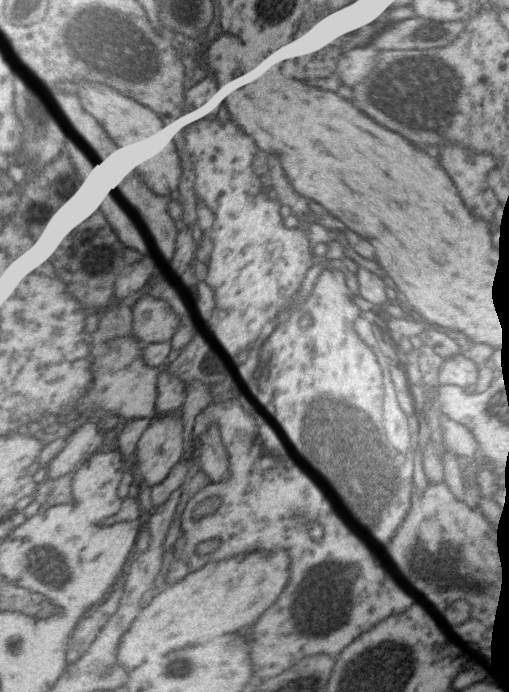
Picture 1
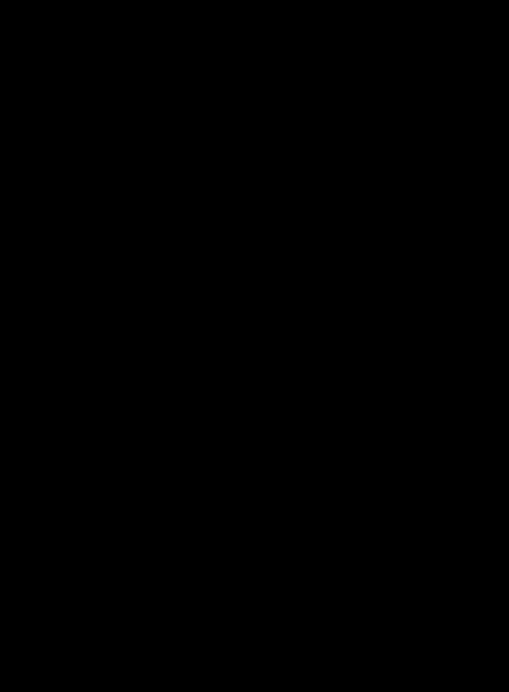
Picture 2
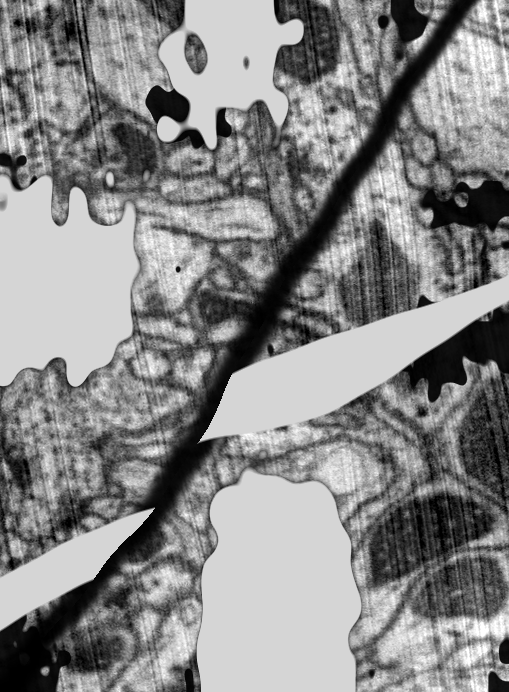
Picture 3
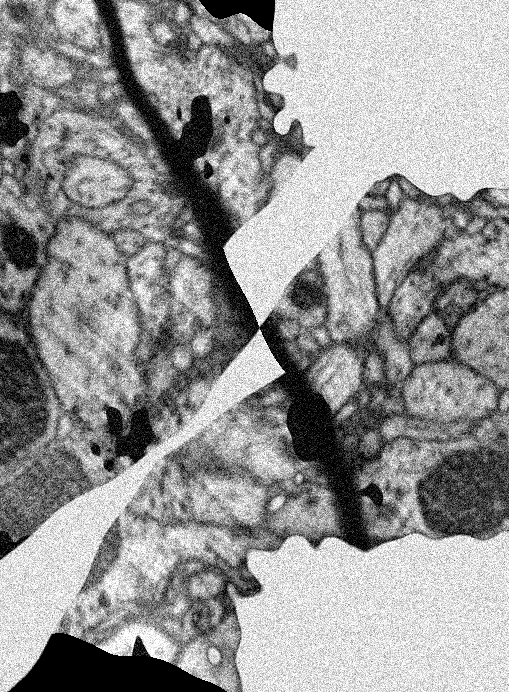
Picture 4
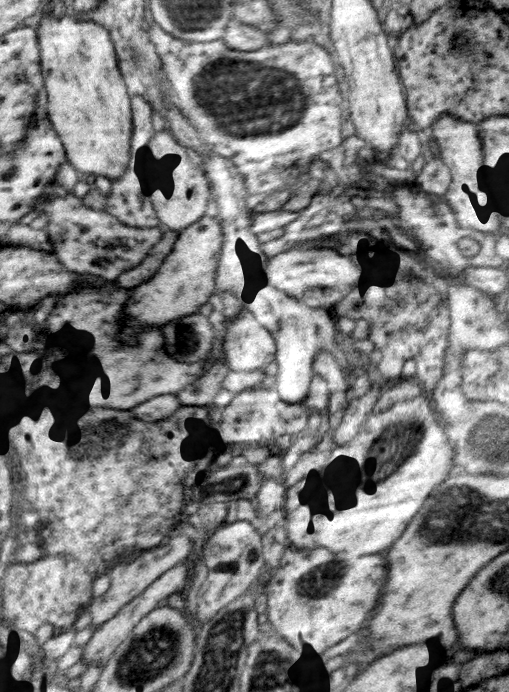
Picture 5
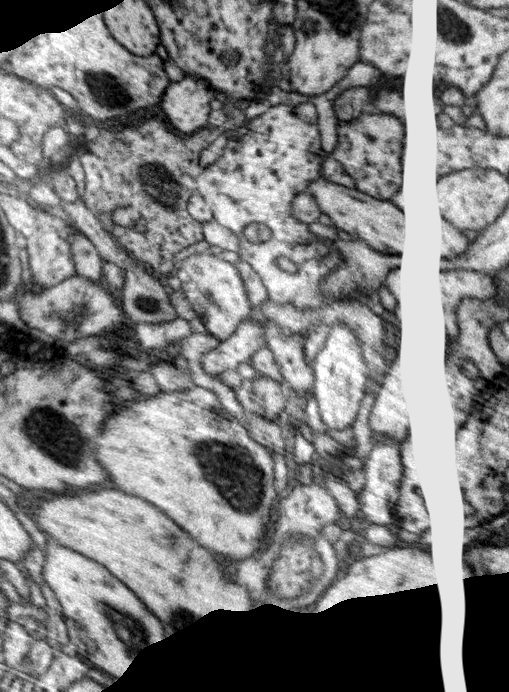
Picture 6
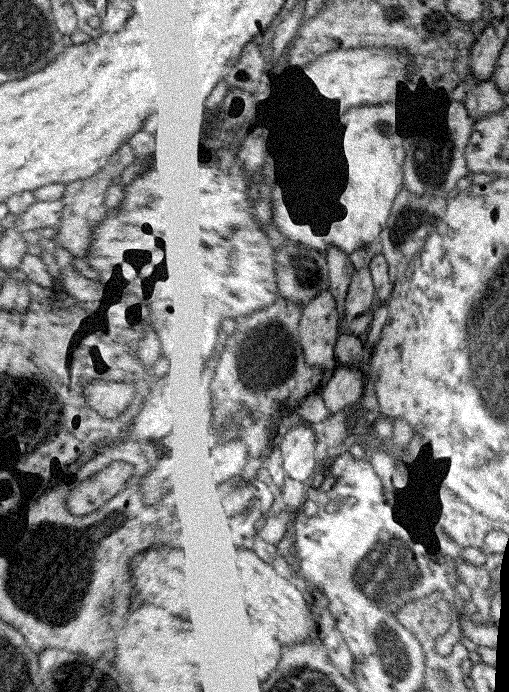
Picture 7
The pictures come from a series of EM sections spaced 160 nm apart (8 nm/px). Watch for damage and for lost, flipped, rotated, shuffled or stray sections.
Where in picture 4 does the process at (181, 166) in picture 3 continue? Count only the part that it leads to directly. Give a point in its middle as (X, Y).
(428, 339)

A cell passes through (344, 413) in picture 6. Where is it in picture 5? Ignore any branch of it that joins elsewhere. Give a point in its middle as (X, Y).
(318, 276)

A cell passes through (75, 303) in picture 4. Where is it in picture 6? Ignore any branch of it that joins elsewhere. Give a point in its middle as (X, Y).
(229, 492)

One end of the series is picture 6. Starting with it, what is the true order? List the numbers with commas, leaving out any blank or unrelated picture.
6, 5, 4, 3, 1, 7

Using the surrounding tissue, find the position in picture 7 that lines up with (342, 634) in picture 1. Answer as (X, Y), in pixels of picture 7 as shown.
(21, 608)

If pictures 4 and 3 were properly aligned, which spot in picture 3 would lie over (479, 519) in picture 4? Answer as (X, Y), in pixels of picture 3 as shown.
(323, 13)

